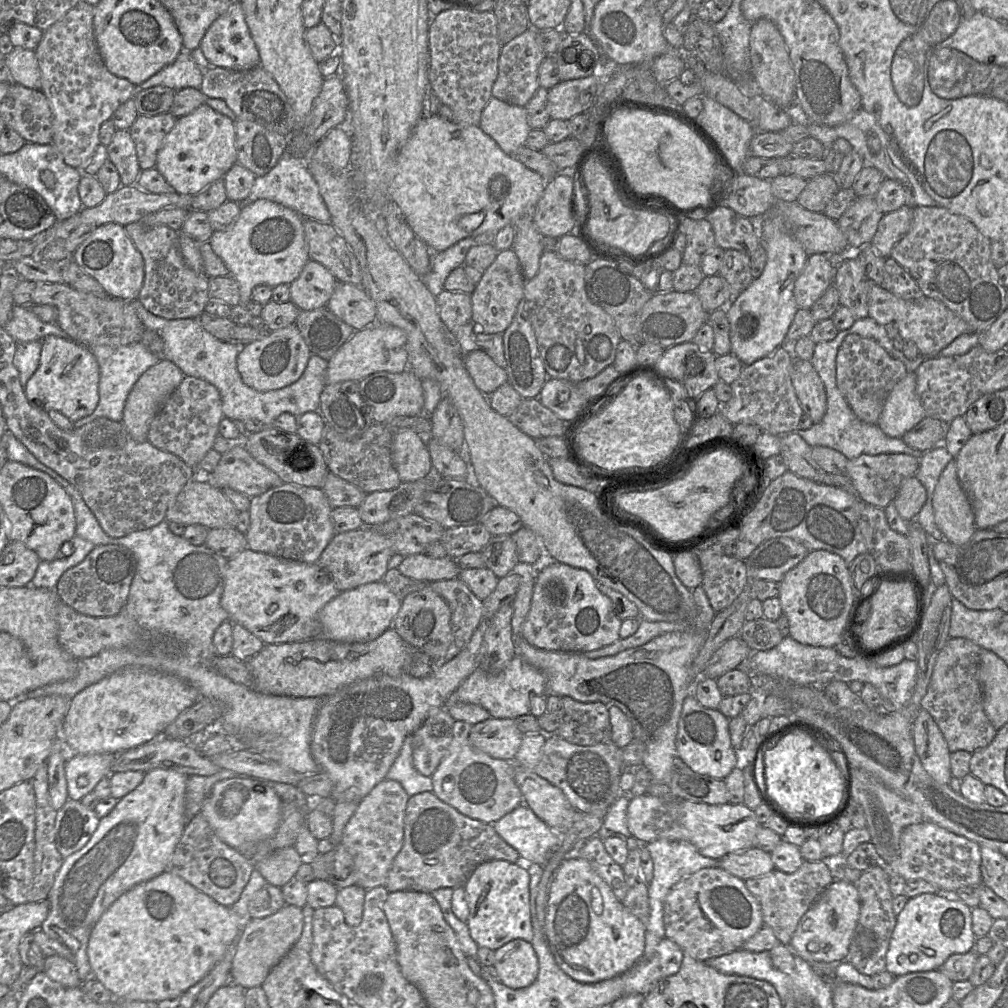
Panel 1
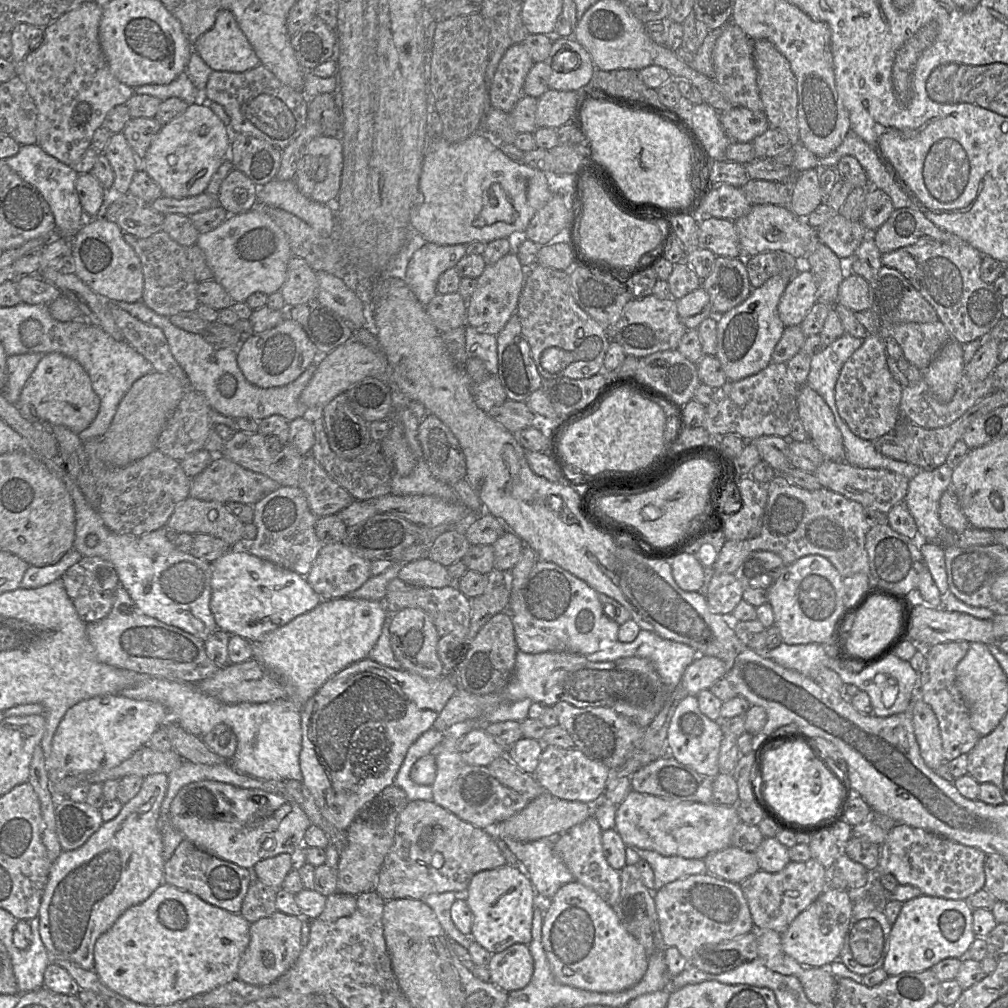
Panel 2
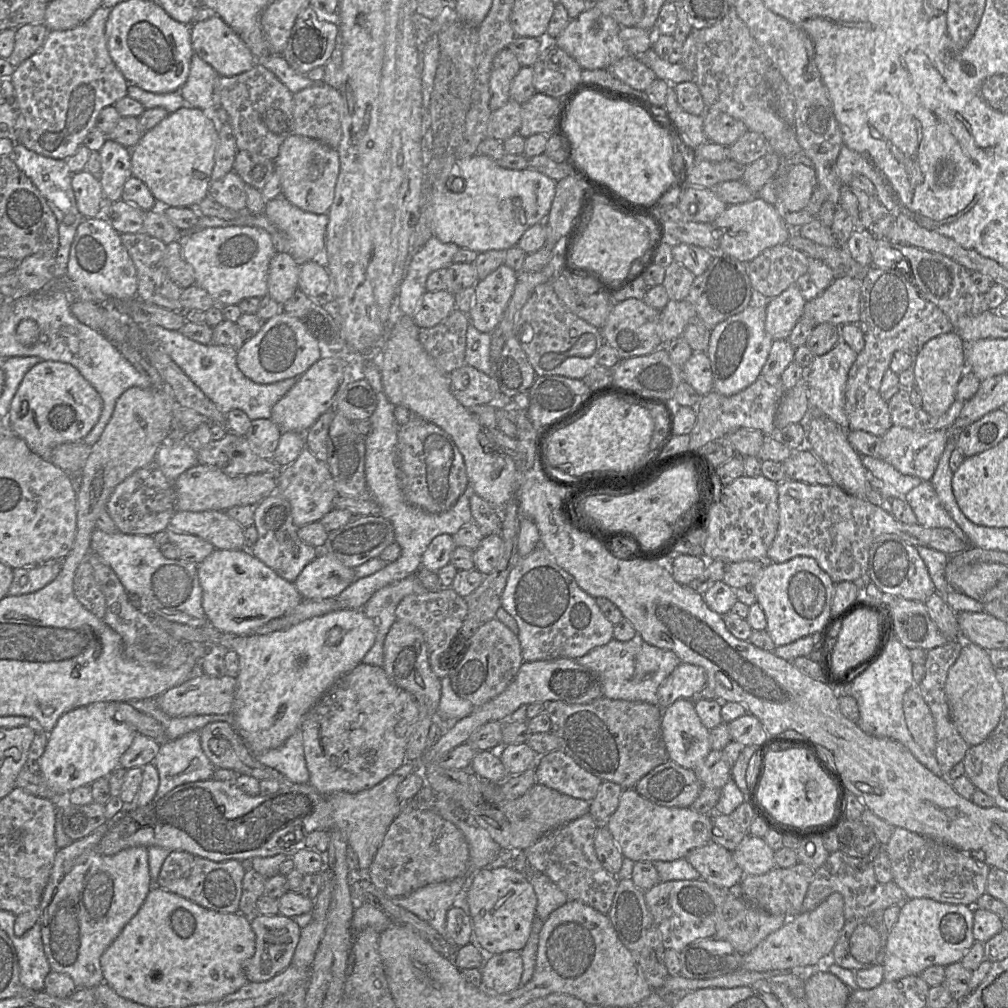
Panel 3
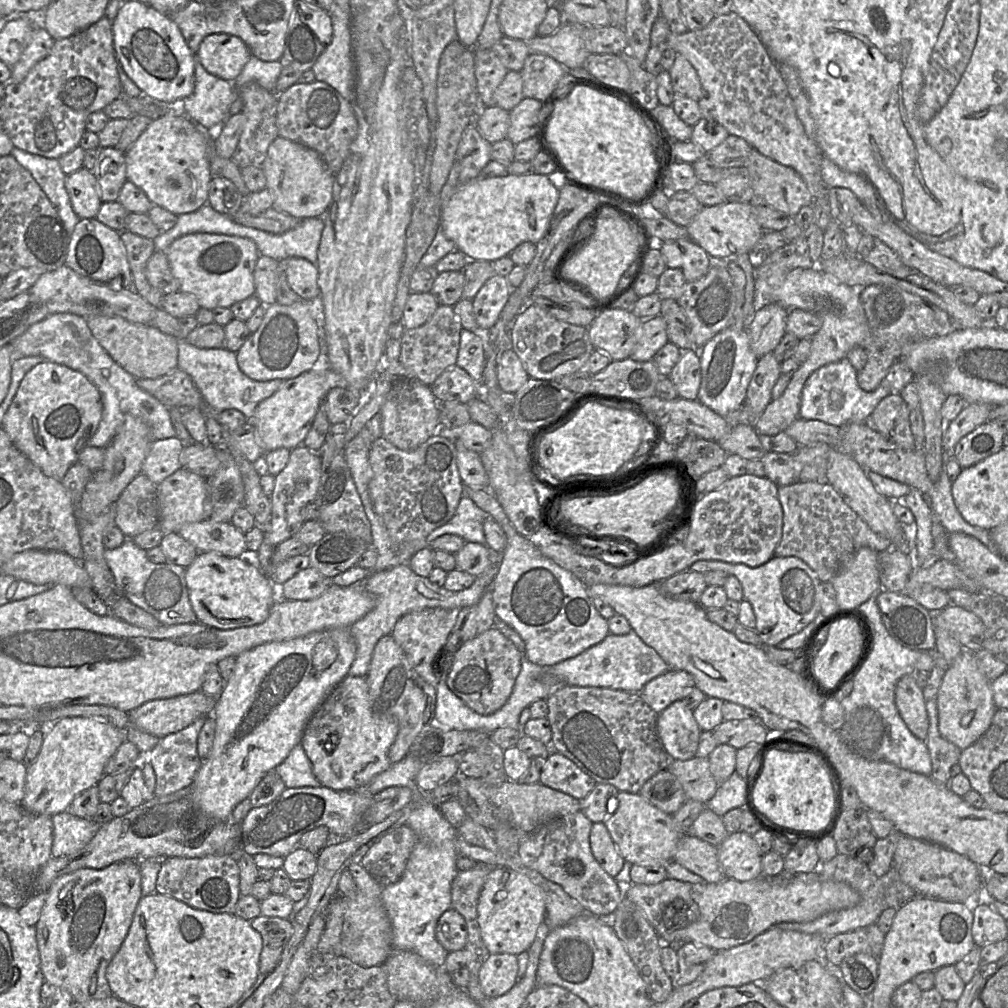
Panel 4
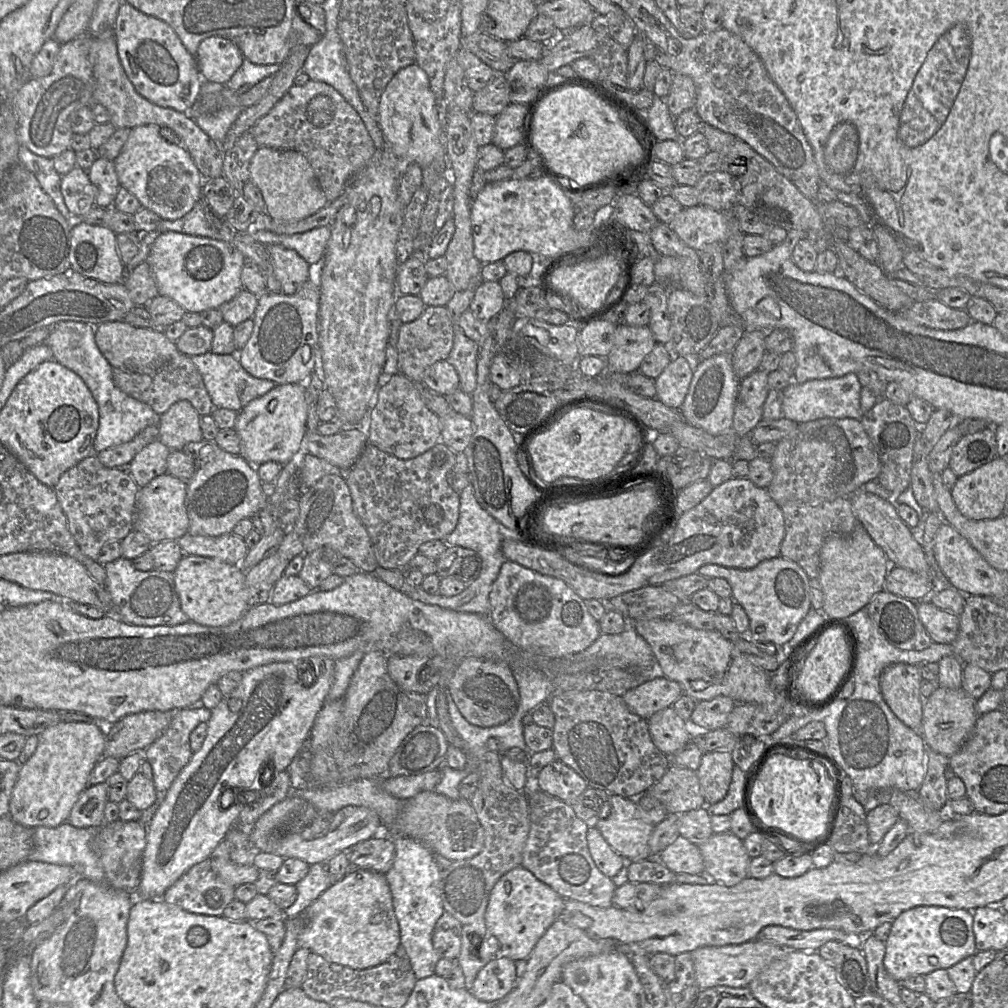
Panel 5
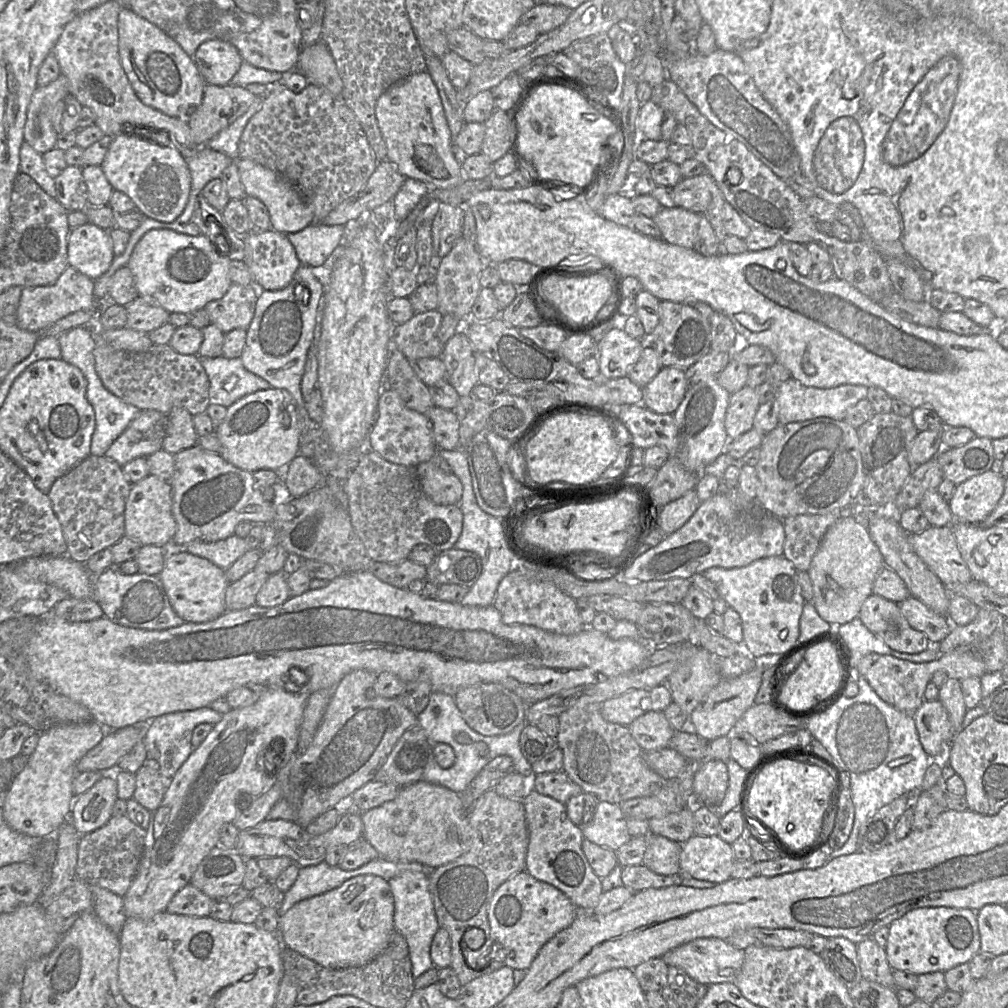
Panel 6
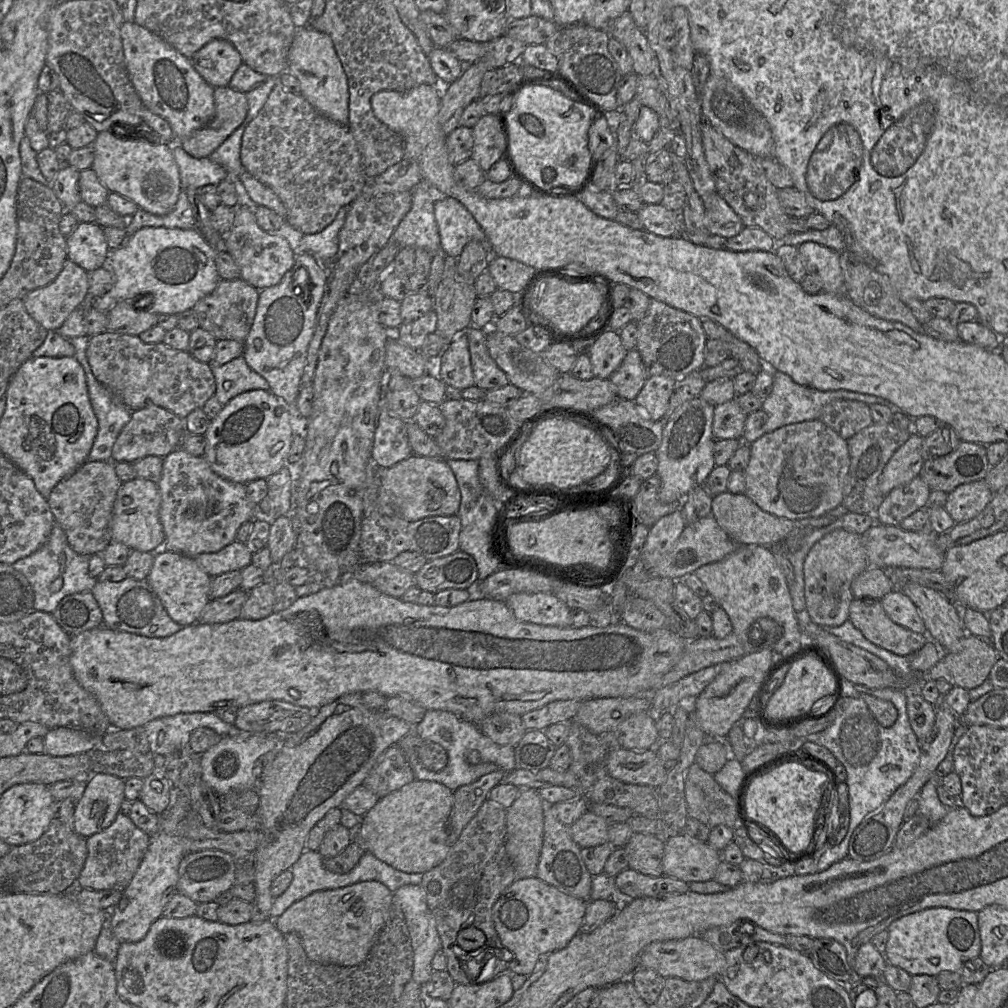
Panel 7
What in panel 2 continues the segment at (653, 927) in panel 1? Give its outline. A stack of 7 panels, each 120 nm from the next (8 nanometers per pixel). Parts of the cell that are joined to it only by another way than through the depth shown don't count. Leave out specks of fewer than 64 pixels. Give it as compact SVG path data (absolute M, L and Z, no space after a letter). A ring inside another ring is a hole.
M633 848L641 859L647 861L654 872L654 891L678 879L705 874L703 859L688 859L679 856L663 856L655 851Z

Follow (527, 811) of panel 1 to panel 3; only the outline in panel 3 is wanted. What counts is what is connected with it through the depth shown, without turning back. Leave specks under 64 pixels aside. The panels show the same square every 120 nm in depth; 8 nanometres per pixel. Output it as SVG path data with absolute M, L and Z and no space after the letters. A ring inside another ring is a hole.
M530 869L529 876L537 896L536 916L545 921L554 910L569 899L546 874Z

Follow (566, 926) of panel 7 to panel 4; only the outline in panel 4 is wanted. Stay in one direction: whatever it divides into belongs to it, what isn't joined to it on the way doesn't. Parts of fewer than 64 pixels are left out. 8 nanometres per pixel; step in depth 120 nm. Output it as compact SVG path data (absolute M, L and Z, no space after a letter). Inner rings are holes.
M494 867L486 878L478 905L478 923L484 945L490 954L513 954L518 956L528 951L534 942L540 926L545 921L546 902L542 890L526 875L507 867Z

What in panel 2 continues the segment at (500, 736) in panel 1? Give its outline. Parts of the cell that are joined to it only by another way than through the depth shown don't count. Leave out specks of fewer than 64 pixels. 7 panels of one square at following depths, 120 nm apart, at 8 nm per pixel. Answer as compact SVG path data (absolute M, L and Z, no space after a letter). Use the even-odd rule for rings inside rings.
M484 727L468 731L459 745L462 760L474 766L488 766L494 759L505 755L506 752L507 748L499 745Z

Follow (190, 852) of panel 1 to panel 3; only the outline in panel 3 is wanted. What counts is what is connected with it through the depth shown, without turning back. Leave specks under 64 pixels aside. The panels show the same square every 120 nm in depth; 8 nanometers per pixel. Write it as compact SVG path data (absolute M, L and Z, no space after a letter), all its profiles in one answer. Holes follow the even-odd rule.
M173 851L165 859L157 885L197 905L219 913L238 913L246 869L240 862L214 862L184 851Z

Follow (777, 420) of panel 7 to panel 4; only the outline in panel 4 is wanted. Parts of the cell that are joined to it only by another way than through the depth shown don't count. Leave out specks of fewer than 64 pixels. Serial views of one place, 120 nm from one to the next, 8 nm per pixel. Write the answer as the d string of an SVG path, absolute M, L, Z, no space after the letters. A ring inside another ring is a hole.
M844 358L817 369L808 377L801 393L799 418L821 421L837 427L865 423L879 402L890 394L890 386L879 386L872 392L863 391L857 382L857 371Z

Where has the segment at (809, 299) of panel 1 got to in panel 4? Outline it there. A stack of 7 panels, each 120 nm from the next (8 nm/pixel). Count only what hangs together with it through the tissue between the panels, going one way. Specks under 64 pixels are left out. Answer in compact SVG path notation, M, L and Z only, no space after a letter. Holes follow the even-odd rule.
M775 303L768 304L755 312L746 333L750 349L758 359L772 353L786 334L788 314L787 309Z

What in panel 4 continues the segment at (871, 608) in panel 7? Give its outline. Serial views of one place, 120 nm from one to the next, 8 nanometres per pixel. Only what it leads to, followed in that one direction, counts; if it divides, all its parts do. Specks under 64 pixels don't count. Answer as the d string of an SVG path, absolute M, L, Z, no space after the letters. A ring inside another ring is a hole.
M880 590L875 597L882 621L898 643L912 650L935 650L933 613L900 593Z

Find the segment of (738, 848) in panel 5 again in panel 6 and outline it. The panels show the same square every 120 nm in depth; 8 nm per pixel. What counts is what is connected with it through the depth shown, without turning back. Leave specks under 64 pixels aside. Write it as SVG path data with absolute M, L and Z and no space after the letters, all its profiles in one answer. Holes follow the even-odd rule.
M693 835L682 844L680 874L698 880L721 883L731 878L734 861L732 846L718 835Z

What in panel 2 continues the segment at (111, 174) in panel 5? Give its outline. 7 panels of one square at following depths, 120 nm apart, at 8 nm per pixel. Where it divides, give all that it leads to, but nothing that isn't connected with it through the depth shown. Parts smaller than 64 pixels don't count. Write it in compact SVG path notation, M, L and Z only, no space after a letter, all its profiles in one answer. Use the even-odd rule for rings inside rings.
M122 132L112 134L103 150L113 172L113 190L115 194L129 193L132 179L140 168L135 153Z

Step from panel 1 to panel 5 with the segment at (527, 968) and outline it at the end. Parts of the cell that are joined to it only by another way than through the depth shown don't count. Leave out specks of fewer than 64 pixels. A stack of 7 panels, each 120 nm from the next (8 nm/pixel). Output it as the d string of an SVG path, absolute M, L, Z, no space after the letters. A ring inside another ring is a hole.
M496 957L489 961L477 974L470 993L480 1001L499 1001L516 986L515 961Z

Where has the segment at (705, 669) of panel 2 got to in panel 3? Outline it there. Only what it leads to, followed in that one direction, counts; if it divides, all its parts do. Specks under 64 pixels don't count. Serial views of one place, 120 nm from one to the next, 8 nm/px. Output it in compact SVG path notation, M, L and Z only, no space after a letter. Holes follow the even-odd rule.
M681 663L659 686L657 706L664 710L679 699L691 699L706 685L707 677L702 667Z

